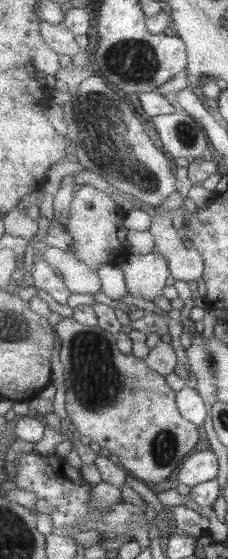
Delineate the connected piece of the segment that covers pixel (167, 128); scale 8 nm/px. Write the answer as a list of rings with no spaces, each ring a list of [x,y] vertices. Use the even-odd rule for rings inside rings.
[[[177,106],[175,113],[167,115],[158,115],[151,119],[155,125],[155,129],[163,143],[164,150],[173,157],[184,157],[190,162],[208,157],[209,141],[207,141],[208,133],[185,108]]]

